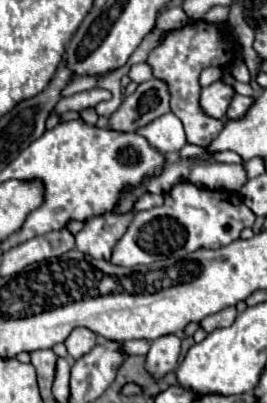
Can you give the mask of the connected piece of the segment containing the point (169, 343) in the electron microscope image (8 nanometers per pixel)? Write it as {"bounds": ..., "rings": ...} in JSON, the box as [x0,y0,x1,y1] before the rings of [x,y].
{"bounds":[145,334,181,380],"rings":[[[175,334],[157,338],[157,342],[151,344],[151,350],[145,358],[145,370],[155,380],[161,380],[165,374],[169,374],[177,368],[179,350],[181,350],[181,340]]]}

